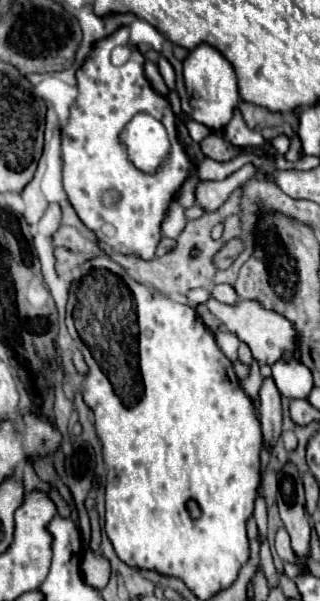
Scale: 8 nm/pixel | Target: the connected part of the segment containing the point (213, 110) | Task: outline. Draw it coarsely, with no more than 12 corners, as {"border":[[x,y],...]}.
{"border":[[201,44],[183,78],[193,120],[215,134],[239,102],[231,62]]}

